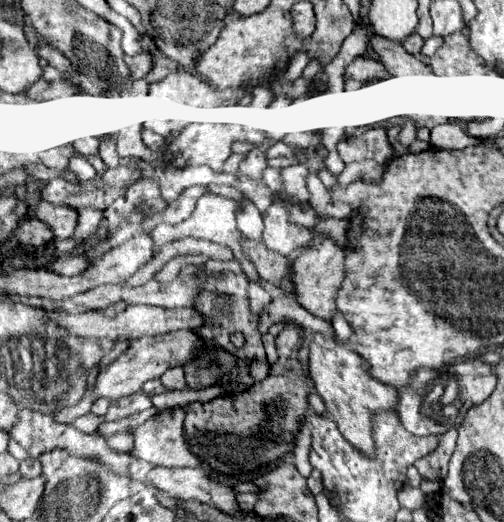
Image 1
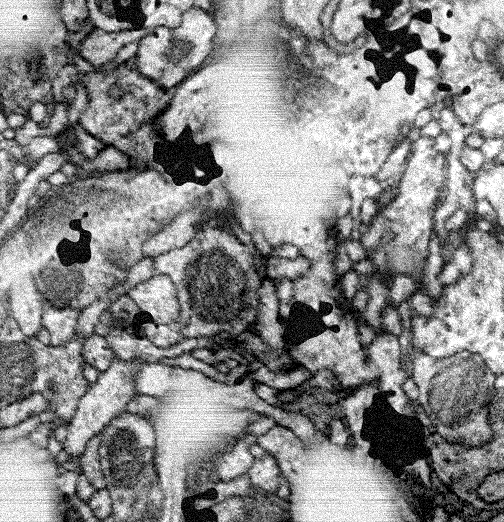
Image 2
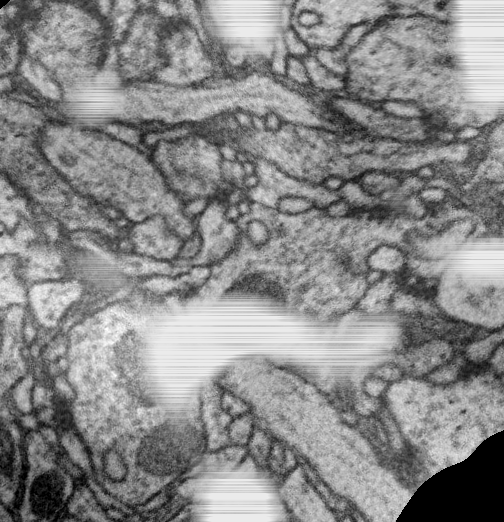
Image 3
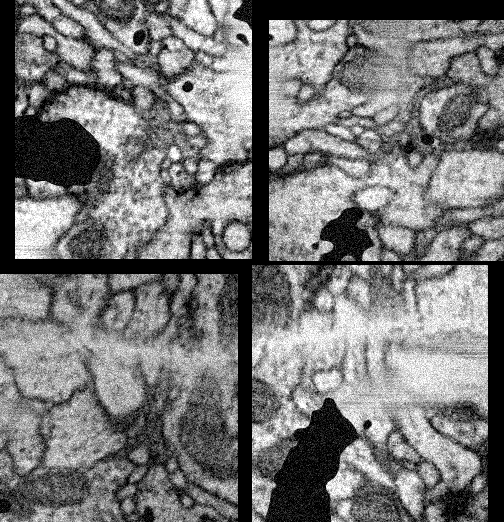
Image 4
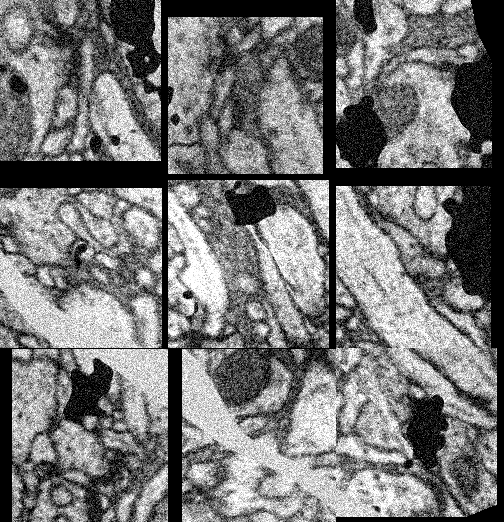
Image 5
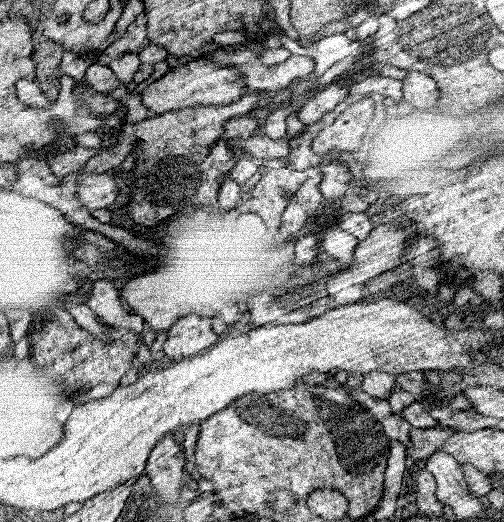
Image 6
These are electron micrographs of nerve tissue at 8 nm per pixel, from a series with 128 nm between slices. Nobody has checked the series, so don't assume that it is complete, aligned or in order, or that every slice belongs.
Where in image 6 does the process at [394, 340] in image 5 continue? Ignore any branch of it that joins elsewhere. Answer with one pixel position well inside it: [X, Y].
[98, 448]

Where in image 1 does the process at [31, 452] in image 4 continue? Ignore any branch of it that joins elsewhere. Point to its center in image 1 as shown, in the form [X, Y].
[433, 468]

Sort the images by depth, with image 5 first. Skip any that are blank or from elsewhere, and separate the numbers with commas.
5, 6, 3, 4, 2, 1

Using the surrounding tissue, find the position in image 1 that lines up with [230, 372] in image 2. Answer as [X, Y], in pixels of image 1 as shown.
[143, 266]

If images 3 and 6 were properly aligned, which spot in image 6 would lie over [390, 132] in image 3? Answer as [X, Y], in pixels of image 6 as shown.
[229, 72]

